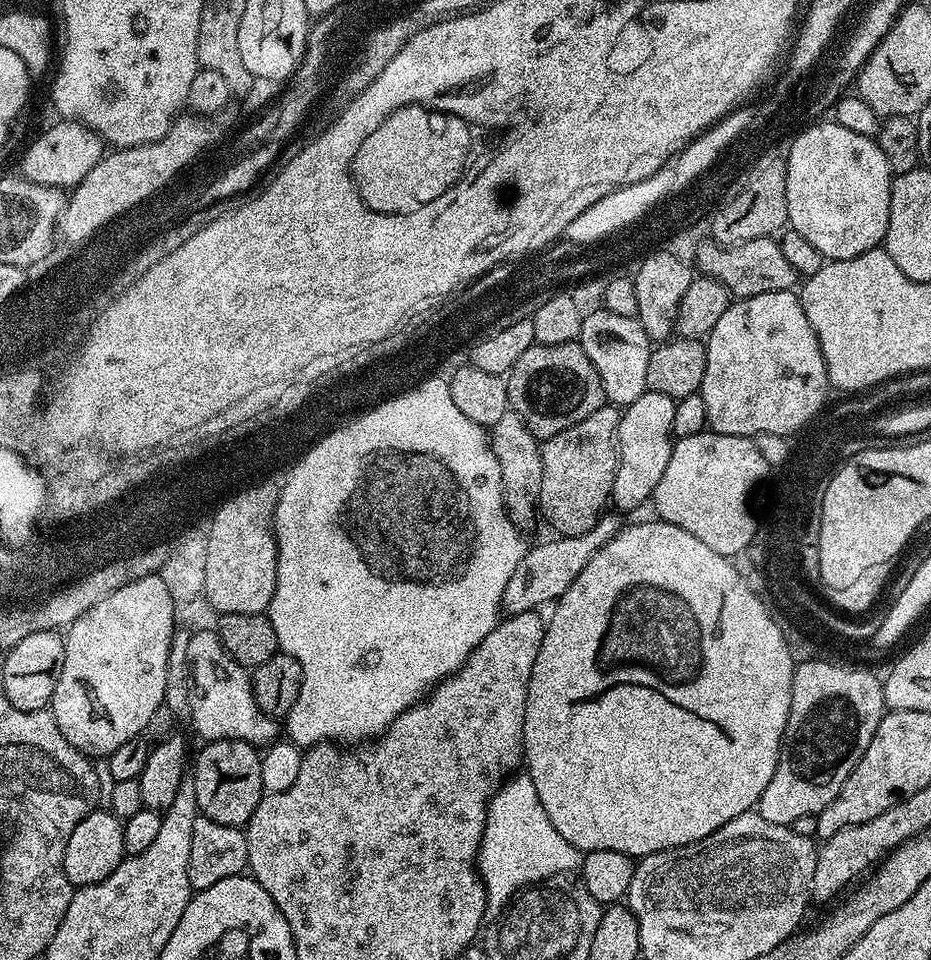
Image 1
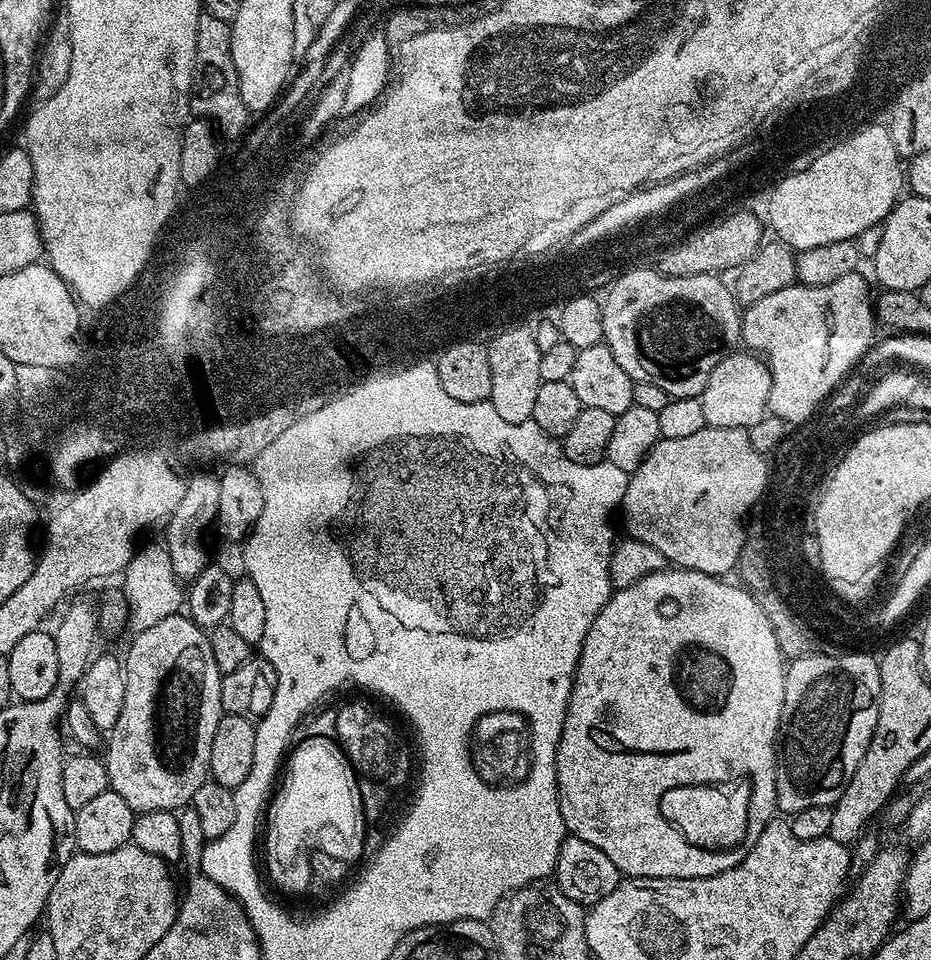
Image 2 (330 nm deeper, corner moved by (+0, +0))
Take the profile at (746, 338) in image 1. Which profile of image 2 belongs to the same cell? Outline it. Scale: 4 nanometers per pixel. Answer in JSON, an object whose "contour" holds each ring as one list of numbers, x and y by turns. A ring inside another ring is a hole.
{"contour":[[751,350,731,352,710,374,700,396,702,410,706,414,706,425,709,428,742,428,754,426,763,416,769,415,768,399,772,375,767,363]]}

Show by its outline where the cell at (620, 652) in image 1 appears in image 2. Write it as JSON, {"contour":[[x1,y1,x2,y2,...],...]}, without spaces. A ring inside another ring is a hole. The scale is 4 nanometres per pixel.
{"contour":[[666,566,662,571,655,572,649,576,643,576,638,582,634,582,625,588,615,589,612,597,606,602,606,606,598,614,598,618,594,620,590,628,590,634,586,636,586,642,582,648,582,654,578,658,578,666,576,667,576,677,572,680,572,693,570,694,570,702,568,703,568,713,566,714,566,722,562,730,562,738,558,746,558,758,556,759,556,777,558,778,558,790,560,791,560,809,562,810,562,818,564,819,565,829,571,835,582,838,582,842,590,842,590,846,598,846,598,850,602,850,602,854,606,854,606,858,610,858,610,862,614,862,614,866,620,872,621,877,631,878,710,878,714,874,722,874,722,870,730,870,730,866,738,866,738,862,742,862,745,849,740,846,732,848,699,848,691,844,681,832,664,817,660,812,660,799,662,794,666,794,666,790,670,790,674,786,686,786,687,784,722,784,727,780,737,778,747,778,752,789,750,790,750,810,748,811,748,834,746,837,749,845,758,842,758,834,762,834,762,830,766,830,766,826,777,815,776,806,776,757,778,755,778,737,780,736,780,719,782,718,782,706,784,705,784,691,786,690,786,682,784,681,784,673,786,671,786,657,784,652,779,648,778,638,775,637,774,626,770,624,770,620,762,610,749,590,739,583,727,584,727,579,711,576,705,572,699,572,693,568,681,568,679,566]]}

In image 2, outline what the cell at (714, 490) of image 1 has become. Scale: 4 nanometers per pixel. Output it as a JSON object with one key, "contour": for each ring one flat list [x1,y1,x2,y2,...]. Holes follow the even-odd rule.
{"contour":[[705,426,702,430,698,430,698,434,689,434,687,438,657,440,656,445,648,452,648,456,628,478,628,485,626,486,626,494,624,495,622,505,622,516,624,512,624,520,628,523,627,535,637,540,644,540,650,546,654,546,654,550,658,550,658,554,662,554,669,565,681,568,693,568,711,576,727,577,729,575,727,572,736,563,740,564,742,560,740,551,742,550,746,529,746,517,744,518,744,515,747,514,748,507,756,499,759,501,769,487,770,472,768,474,768,463,769,461,765,457,758,454,758,450,754,450,754,446,750,446,748,433,742,428,709,428]]}

